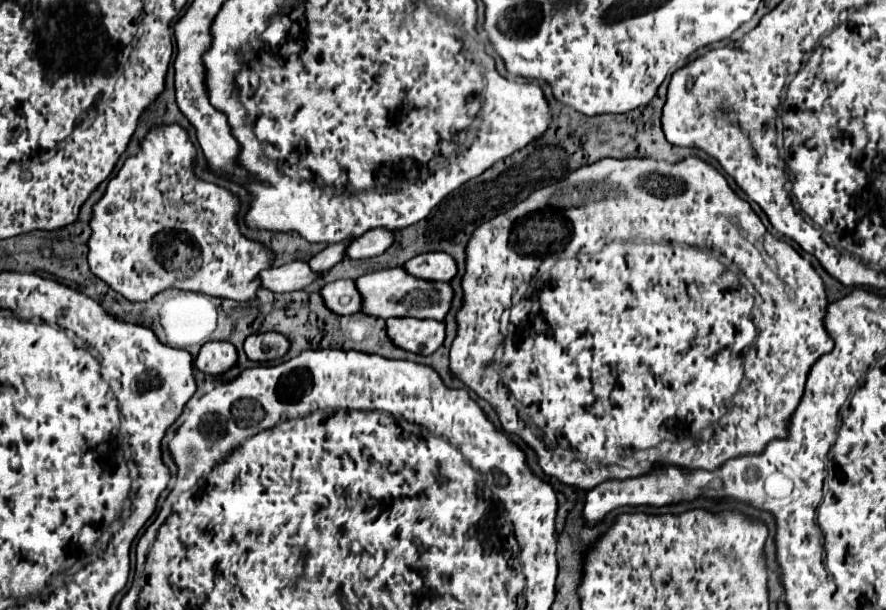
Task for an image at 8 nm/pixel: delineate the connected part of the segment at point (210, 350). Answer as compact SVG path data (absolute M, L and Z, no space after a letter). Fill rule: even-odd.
M227 341L205 343L197 355L195 367L209 375L219 375L229 371L237 363L237 351Z

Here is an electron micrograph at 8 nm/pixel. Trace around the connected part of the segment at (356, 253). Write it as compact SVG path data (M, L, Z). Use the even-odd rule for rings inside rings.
M371 229L365 233L365 237L359 237L357 241L351 241L345 249L345 257L349 259L367 259L381 255L385 249L389 249L389 241L393 241L393 233L385 233L385 229Z

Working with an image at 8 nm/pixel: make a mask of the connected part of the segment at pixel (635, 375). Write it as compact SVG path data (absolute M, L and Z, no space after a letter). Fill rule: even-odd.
M689 155L689 157L685 157L685 159L681 159L681 161L675 161L675 163L669 163L669 161L653 161L651 157L629 157L629 159L611 159L611 157L607 157L607 159L599 159L599 161L595 161L593 165L585 165L585 167L581 167L581 169L577 169L577 171L573 171L569 177L565 177L563 181L557 181L557 183L553 183L553 185L547 185L547 187L541 187L541 189L537 189L537 191L533 191L527 199L523 199L521 203L517 203L515 207L511 207L509 211L505 211L505 213L501 213L501 215L497 215L497 217L493 217L493 219L489 219L489 221L485 221L485 223L481 223L475 231L473 231L473 235L469 237L469 241L467 241L467 247L465 247L465 255L467 255L467 261L465 261L465 275L463 275L463 279L461 279L461 287L463 287L463 305L461 305L461 309L457 311L457 315L455 315L455 321L457 321L457 337L455 337L455 341L453 341L453 345L451 345L451 353L449 353L449 369L451 369L451 373L453 373L453 377L455 379L459 379L459 381L463 381L469 389L473 389L481 399L485 399L493 409L495 409L495 413L497 413L497 417L499 417L499 421L501 421L501 425L503 425L503 429L507 431L507 433L513 433L513 435L519 435L535 453L537 453L537 459L539 459L539 467L541 467L541 471L545 473L545 475L549 475L549 477L557 477L561 483L565 483L565 485L571 485L571 487L577 487L577 489L581 489L581 491L589 491L589 489L593 489L595 485L599 485L599 483L603 483L603 481L609 481L609 479L627 479L627 477L641 477L641 475L647 475L647 473L651 473L655 467L681 467L681 469L705 469L705 471L715 471L715 469L719 469L725 461L729 461L729 459L733 459L733 457L741 457L741 455L759 455L759 453L763 453L763 449L773 441L773 439L787 439L789 437L789 423L791 423L791 415L795 413L795 409L797 409L797 405L799 405L799 401L801 401L801 397L803 397L803 389L805 389L805 381L807 381L807 375L809 375L809 371L811 371L811 367L815 365L815 361L821 357L821 355L825 355L825 353L829 353L831 349L833 349L833 339L829 337L829 333L827 333L827 329L825 329L825 325L823 325L823 319L825 319L825 315L827 315L827 305L829 305L829 301L827 301L827 295L825 295L825 287L823 287L823 279L817 275L817 271L811 267L811 263L809 261L805 261L787 241L781 241L781 239L777 239L777 237L773 237L769 231L767 231L767 227L761 223L761 219L755 215L755 211L751 209L751 205L747 203L747 201L743 201L731 187L729 187L729 183L727 183L727 179L711 165L711 163L707 163L707 161L703 161L703 159L699 159L699 157L695 157L695 155ZM571 233L619 233L619 237L629 237L629 239L617 239L617 237L587 237L587 243L577 243L577 237L569 243L569 235ZM543 263L549 263L549 269L543 269L543 285L539 285L539 279L537 279L537 287L535 287L535 291L533 291L533 297L531 299L537 299L537 305L529 305L529 303L525 303L525 301L519 301L517 305L513 305L511 303L511 297L513 297L513 291L517 291L517 287L523 283L523 281L529 281L531 277L533 277L533 273L537 271L537 267L541 267ZM741 275L745 275L745 277L749 277L751 281L753 281L753 285L755 285L755 289L759 291L759 295L763 297L763 305L761 305L761 319L759 319L759 323L757 323L757 327L755 327L755 323L753 323L753 305L755 305L755 299L753 299L753 295L749 295L749 291L747 291L747 287L741 283ZM505 307L509 307L511 309L511 315L509 315L509 325L507 325L507 333L505 333L505 337L503 337L503 357L499 359L499 373L497 373L497 369L493 367L493 361L495 361L495 353L497 353L497 347L499 347L499 317L501 317L501 313L503 313L503 309ZM755 337L757 337L757 347L755 347L755 351L753 353L749 353L749 349L753 347L753 343L755 343ZM749 353L749 361L753 361L753 363L747 363L747 369L743 369L743 363L745 363L745 355ZM743 373L745 373L745 377L747 377L747 381L749 381L749 385L745 387L745 391L741 391L739 395L737 395L737 391L739 391L739 387L741 387L741 379L743 379ZM509 395L513 397L513 399L517 399L523 407L521 407L521 413L523 415L527 415L529 417L529 429L533 429L533 433L537 435L533 435L533 433L527 433L527 427L525 427L525 423L517 417L517 411L515 411L515 407L511 405L511 401L509 401ZM737 395L737 401L733 401L733 409L729 409L729 413L726 413L726 405L725 402L729 399L733 399ZM713 424L713 429L709 429L709 433L701 433L704 429L708 428ZM687 431L693 431L693 435L697 435L697 433L701 433L701 441L691 441L691 443L665 443L665 445L659 445L661 441L677 441L681 435L685 435ZM635 449L645 449L645 453L633 453L633 457L625 457L625 461L621 461L621 465L615 465L615 461L617 461L617 457L619 455L627 455L627 453L631 453L631 451L635 451ZM573 453L583 453L585 457L595 457L599 463L603 463L603 465L613 465L613 469L605 469L603 465L599 465L599 467L591 467L591 465L571 465L571 459L567 459L567 457L563 457L563 455L571 455L573 457Z

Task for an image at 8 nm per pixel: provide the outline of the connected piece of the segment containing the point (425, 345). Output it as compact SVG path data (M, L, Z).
M389 319L387 321L389 339L405 351L431 355L445 339L445 325L439 321L417 321L417 319Z

